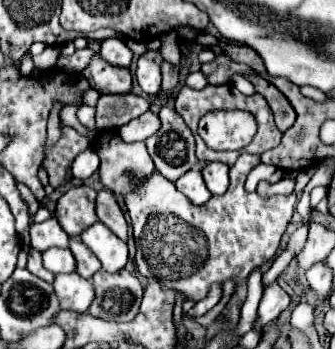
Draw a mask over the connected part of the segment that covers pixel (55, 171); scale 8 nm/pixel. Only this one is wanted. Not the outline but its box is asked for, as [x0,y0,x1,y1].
[42,122,91,188]

